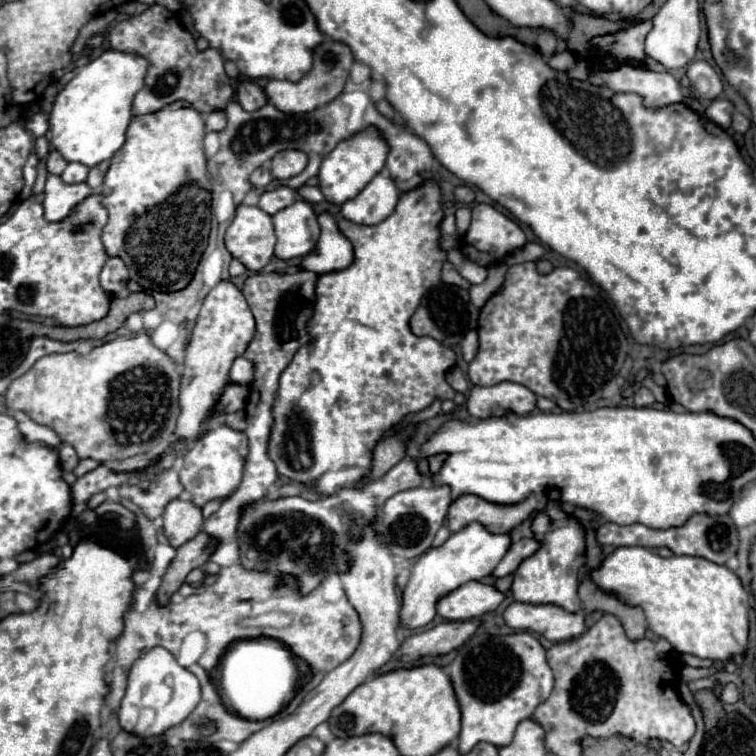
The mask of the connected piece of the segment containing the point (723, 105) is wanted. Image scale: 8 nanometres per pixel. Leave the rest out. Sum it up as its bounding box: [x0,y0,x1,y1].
[705,99,733,129]

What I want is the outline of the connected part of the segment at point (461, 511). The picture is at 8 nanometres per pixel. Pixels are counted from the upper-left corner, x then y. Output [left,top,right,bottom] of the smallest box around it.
[447,495,537,533]

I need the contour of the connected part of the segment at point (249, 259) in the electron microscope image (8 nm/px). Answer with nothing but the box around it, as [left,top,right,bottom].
[225,205,275,271]

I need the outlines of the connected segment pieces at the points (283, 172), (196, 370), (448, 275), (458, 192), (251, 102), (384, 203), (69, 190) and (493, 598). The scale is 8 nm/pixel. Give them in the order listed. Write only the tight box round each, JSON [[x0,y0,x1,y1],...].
[[271,151,307,179],[175,281,255,441],[443,261,471,289],[453,185,475,205],[235,79,267,111],[341,173,399,225],[43,175,93,221],[437,581,503,621]]

